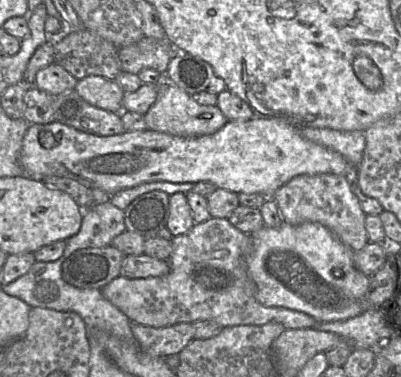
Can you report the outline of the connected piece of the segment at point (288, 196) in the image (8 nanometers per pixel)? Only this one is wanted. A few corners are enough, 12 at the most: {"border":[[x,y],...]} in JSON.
{"border":[[299,175],[267,198],[284,223],[369,243],[351,178]]}

